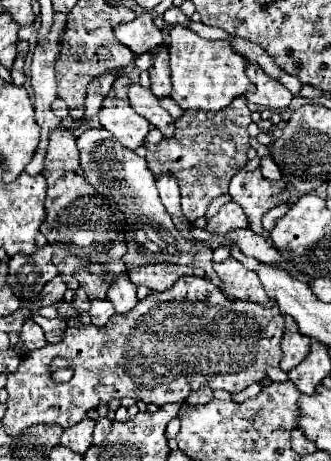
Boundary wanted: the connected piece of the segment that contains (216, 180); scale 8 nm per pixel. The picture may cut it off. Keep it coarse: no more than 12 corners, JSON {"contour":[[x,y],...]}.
{"contour":[[245,95],[185,111],[147,135],[155,177],[171,171],[191,223],[249,163]]}

